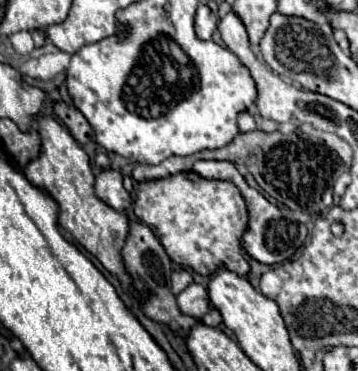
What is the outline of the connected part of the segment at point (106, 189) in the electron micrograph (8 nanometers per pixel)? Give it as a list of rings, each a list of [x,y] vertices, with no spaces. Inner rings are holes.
[[[101,170],[101,174],[95,178],[95,194],[105,204],[109,204],[115,210],[127,210],[131,206],[131,196],[123,188],[123,176],[119,170]]]

